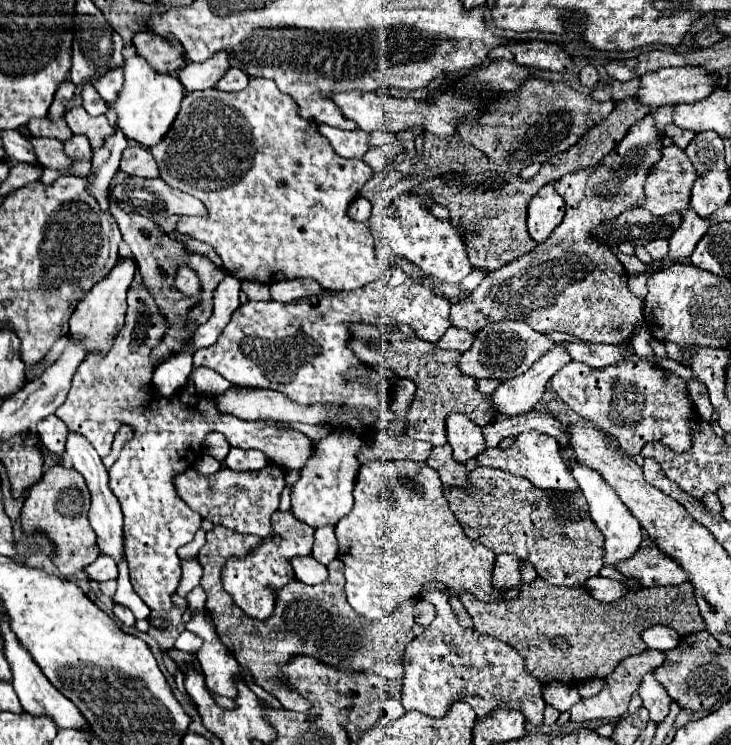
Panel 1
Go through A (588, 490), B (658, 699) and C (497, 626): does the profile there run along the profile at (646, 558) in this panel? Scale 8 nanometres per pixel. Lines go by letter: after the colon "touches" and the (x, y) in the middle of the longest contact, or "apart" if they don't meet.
A: touches (627, 558)
B: apart
C: touches (664, 585)

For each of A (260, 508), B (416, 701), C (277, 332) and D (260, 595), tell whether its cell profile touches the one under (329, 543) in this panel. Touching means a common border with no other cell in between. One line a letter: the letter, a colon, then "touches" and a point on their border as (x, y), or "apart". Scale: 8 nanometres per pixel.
A: apart
B: apart
C: touches (325, 525)
D: touches (313, 542)

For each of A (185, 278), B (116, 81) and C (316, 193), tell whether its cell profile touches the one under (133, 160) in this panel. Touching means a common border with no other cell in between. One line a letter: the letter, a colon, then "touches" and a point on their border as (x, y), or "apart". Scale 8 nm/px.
A: apart
B: apart
C: touches (155, 161)

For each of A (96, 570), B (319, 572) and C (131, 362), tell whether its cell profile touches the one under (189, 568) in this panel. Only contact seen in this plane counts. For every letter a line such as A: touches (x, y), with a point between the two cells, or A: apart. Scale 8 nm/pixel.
A: apart
B: apart
C: touches (181, 576)

